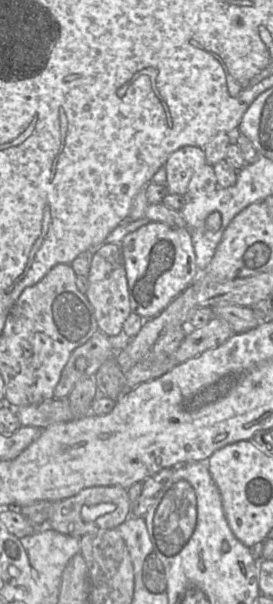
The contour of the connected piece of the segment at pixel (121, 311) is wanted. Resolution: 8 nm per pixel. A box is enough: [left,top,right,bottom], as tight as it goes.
[84,244,131,338]

